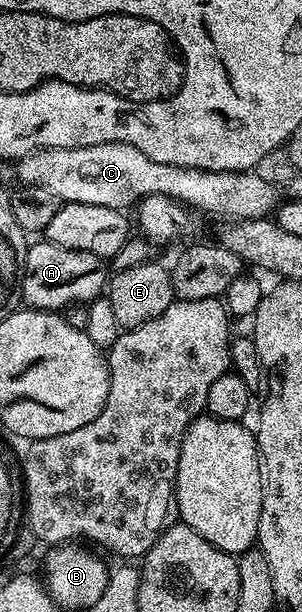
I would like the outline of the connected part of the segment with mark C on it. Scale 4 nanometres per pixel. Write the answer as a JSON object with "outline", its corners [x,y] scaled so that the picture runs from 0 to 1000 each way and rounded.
{"outline":[[[348,234],[344,237],[278,237],[275,240],[146,240],[132,247],[103,247],[56,261],[60,299],[76,306],[159,309],[192,319],[205,332],[262,332],[265,335],[344,335],[358,342],[414,346],[417,338],[440,340],[470,327],[503,319],[540,319],[579,325],[652,345],[689,345],[702,351],[752,351],[752,359],[874,358],[924,337],[927,309],[887,302],[838,278],[821,279],[679,279],[596,270],[543,270],[503,263],[490,250],[464,250],[450,237],[421,234]]]}

